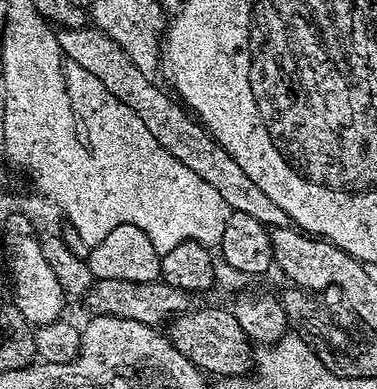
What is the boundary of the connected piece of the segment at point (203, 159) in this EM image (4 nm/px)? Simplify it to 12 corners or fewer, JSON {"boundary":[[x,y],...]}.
{"boundary":[[99,28],[59,45],[230,211],[290,216]]}

